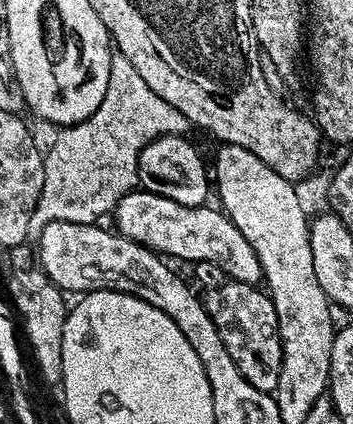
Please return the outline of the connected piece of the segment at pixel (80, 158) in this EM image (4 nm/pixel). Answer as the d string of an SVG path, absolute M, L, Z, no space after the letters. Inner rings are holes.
M118 53L112 54L111 57L111 68L109 69L109 85L105 89L105 97L101 101L101 105L97 105L97 109L87 118L85 121L75 123L71 127L62 128L58 132L59 136L51 143L51 148L46 148L43 157L43 172L45 173L45 181L43 182L43 188L41 189L41 197L39 203L35 206L35 211L31 215L30 230L38 233L45 229L47 223L53 221L73 221L74 223L94 223L98 224L99 219L103 214L114 212L115 207L121 201L121 197L127 194L128 191L132 190L138 184L139 181L139 151L146 143L150 143L153 139L158 139L160 135L182 135L188 134L188 130L191 129L191 124L188 119L179 109L174 109L173 105L169 105L164 98L157 97L155 90L149 89L145 85L145 81L138 75L133 69L133 65L130 61Z

